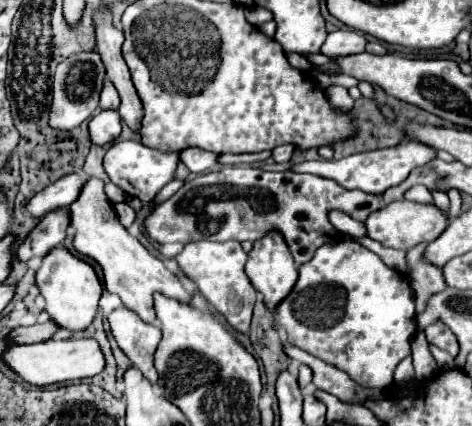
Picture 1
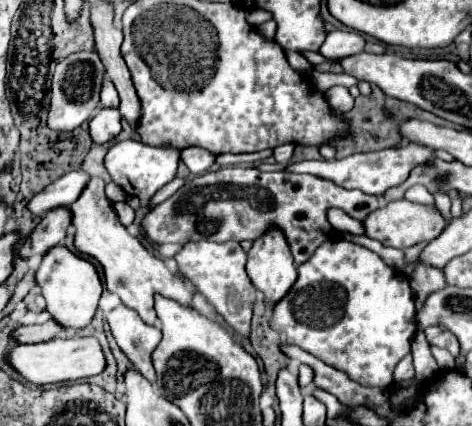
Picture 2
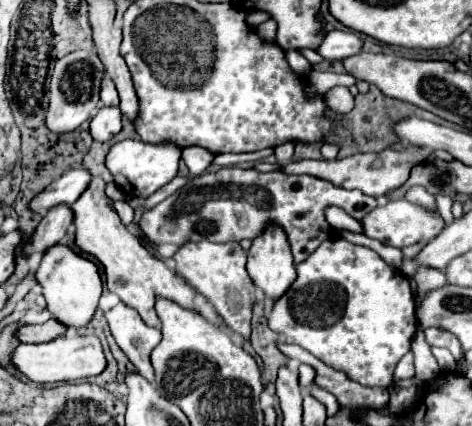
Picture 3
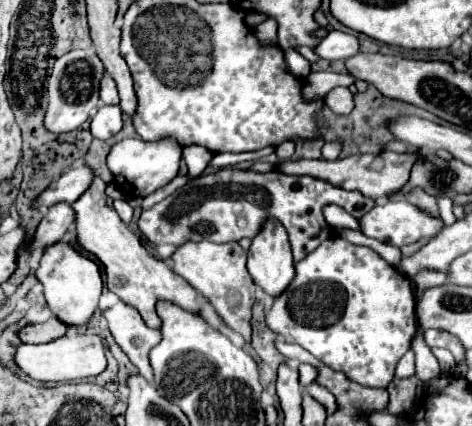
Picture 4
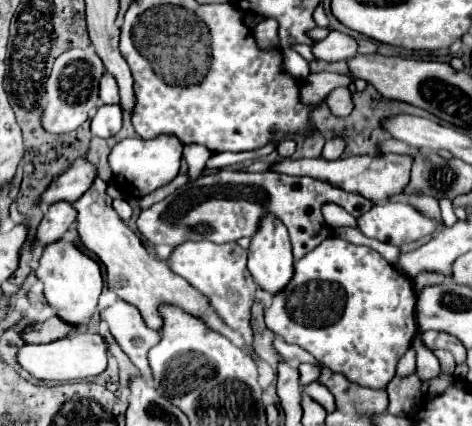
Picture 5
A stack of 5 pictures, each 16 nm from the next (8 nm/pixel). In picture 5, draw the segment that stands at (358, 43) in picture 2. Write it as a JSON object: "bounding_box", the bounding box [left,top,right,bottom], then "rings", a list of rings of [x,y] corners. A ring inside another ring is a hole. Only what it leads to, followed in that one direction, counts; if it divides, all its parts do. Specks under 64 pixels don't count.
{"bounding_box":[312,30,358,62],"rings":[[[332,30],[316,48],[312,48],[314,56],[326,62],[336,62],[336,60],[348,60],[350,56],[358,54],[358,40],[354,36],[342,34]]]}

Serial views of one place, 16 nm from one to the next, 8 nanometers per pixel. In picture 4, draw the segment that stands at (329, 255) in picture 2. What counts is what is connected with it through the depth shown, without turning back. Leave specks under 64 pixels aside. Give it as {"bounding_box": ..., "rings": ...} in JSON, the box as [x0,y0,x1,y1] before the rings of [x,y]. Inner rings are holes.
{"bounding_box":[266,238,418,388],"rings":[[[328,238],[296,264],[296,278],[282,296],[274,298],[266,324],[284,336],[288,344],[302,346],[326,366],[344,372],[350,380],[370,388],[386,388],[394,378],[398,360],[410,350],[410,342],[418,330],[414,310],[416,298],[410,280],[400,270],[386,264],[386,260],[366,246],[356,246],[342,238]]]}

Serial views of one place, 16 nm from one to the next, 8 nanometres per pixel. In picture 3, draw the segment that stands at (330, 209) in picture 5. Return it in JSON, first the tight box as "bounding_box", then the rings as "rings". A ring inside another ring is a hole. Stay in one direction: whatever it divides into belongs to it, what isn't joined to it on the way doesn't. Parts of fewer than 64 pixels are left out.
{"bounding_box":[326,208,362,234],"rings":[[[328,208],[326,212],[326,220],[332,224],[332,228],[336,230],[348,230],[348,232],[356,232],[362,234],[362,224],[358,220],[352,220],[352,216],[348,216],[344,210],[340,208]]]}

